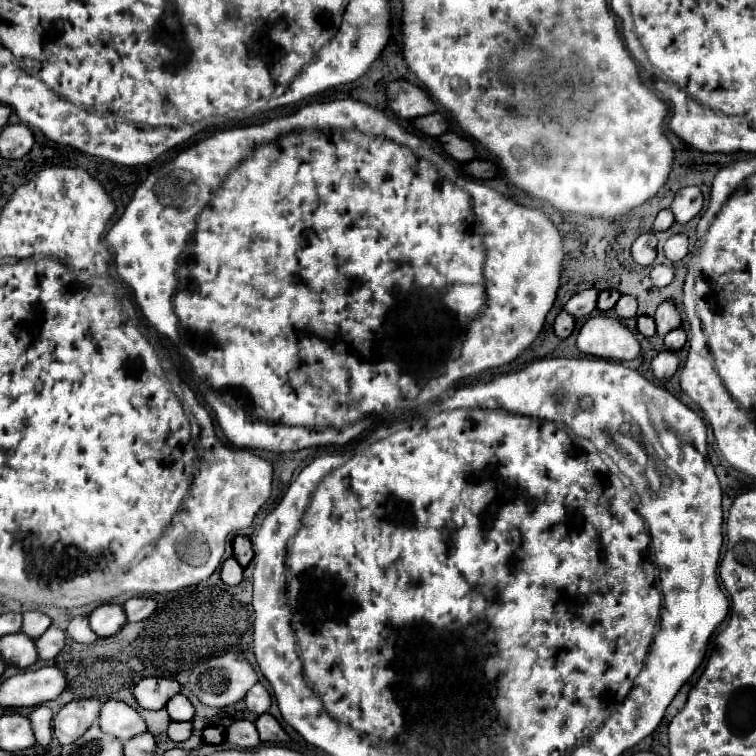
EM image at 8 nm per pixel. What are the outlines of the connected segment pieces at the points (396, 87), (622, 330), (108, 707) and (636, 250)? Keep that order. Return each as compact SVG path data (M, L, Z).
M404 79L388 83L386 99L388 99L390 111L394 111L394 115L402 119L416 119L420 115L428 115L436 111L430 97L420 87Z
M598 315L590 317L578 333L578 349L586 355L612 361L628 361L640 355L640 343L634 333L618 319Z
M106 701L100 709L98 725L104 733L116 735L120 741L128 741L146 731L146 723L140 713L122 701Z
M644 233L634 241L632 259L634 259L634 263L638 263L642 267L648 267L654 263L654 259L656 259L656 237L654 237L654 233Z

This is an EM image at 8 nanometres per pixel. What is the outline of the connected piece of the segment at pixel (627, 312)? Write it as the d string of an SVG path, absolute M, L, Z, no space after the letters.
M622 295L618 299L618 303L614 305L614 311L620 319L630 319L630 317L636 317L636 309L638 309L638 303L634 297L630 295Z

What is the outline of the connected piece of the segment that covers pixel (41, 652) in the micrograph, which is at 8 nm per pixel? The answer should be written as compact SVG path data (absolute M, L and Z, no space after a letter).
M54 625L48 627L48 631L36 641L38 657L40 657L42 661L48 661L48 659L56 657L56 655L62 651L64 643L66 643L66 633L64 633L62 629L54 627Z

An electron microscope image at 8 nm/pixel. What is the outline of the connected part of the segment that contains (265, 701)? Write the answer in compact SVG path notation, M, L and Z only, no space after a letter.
M256 683L256 685L246 693L244 703L246 703L246 707L248 707L250 711L254 711L256 715L262 715L262 713L266 713L268 707L270 707L270 695L268 695L268 691L264 689L262 683Z

